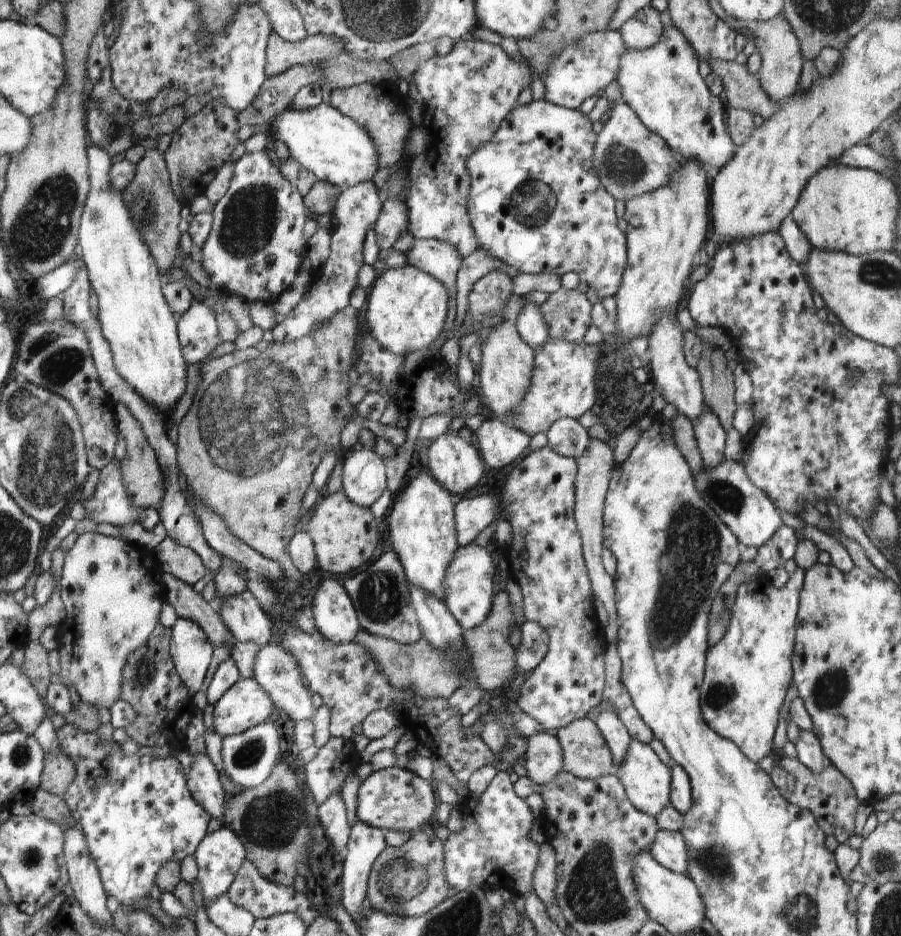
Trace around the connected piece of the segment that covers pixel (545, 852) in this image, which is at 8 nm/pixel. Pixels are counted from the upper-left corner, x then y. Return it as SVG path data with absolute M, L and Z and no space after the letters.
M552 838L540 844L538 864L533 872L533 891L540 897L546 905L555 902L554 889L556 888L556 857L552 848Z

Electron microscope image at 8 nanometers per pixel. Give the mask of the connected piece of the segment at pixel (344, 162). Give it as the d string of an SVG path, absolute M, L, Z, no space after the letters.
M324 101L318 106L305 111L291 106L288 110L284 110L284 112L275 116L270 126L272 140L282 140L284 144L287 144L290 157L300 164L300 166L303 166L306 170L314 174L318 181L328 181L334 187L347 189L361 182L372 180L373 175L377 171L376 149L367 130L362 128L355 120L343 115L336 108L324 103Z

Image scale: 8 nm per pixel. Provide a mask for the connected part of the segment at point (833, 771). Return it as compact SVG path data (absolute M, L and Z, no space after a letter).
M776 752L778 771L786 771L794 776L793 790L780 790L781 795L794 806L813 812L816 822L826 835L837 838L839 844L847 843L854 834L854 817L860 804L852 783L834 765L826 765L819 773L812 772L796 757L788 757L784 753Z

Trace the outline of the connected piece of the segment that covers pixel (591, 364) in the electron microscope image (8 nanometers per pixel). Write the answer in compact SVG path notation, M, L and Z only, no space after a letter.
M548 337L547 341L534 349L534 368L531 383L522 400L513 410L511 420L506 424L517 428L529 437L546 432L560 417L578 419L595 401L595 376L601 353L597 345L585 342L574 344L562 339Z

